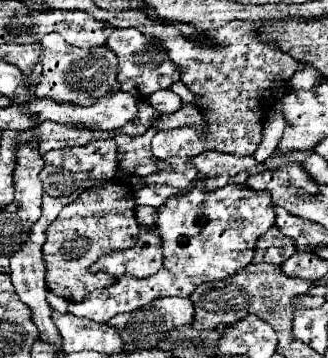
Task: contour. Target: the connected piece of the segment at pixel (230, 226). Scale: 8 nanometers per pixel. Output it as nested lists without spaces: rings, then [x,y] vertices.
[[[203,151],[201,155],[193,157],[191,163],[201,175],[229,173],[231,183],[213,193],[203,191],[203,183],[197,183],[193,191],[169,199],[163,207],[159,207],[157,229],[161,231],[165,249],[163,267],[145,279],[123,275],[107,289],[89,293],[81,303],[71,303],[69,313],[93,319],[97,323],[107,323],[111,317],[119,313],[131,313],[159,297],[189,297],[197,285],[225,279],[251,263],[257,249],[257,239],[275,225],[275,211],[269,193],[249,191],[245,185],[237,185],[235,177],[243,169],[249,169],[251,175],[265,171],[265,165],[257,165],[255,157],[251,155],[235,157],[221,151]]]

